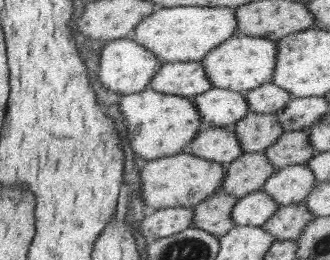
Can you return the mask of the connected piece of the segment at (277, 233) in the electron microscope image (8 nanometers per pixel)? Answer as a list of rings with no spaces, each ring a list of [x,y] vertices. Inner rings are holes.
[[[304,199],[299,203],[281,205],[260,227],[277,241],[296,241],[305,225],[314,218]]]

